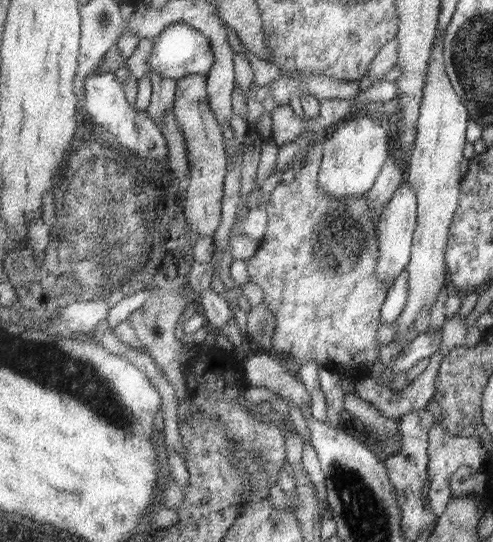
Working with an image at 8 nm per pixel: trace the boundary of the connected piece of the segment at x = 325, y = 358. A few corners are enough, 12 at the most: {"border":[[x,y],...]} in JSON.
{"border":[[322,140],[247,261],[298,363],[358,380],[391,288],[367,194],[319,184]]}

